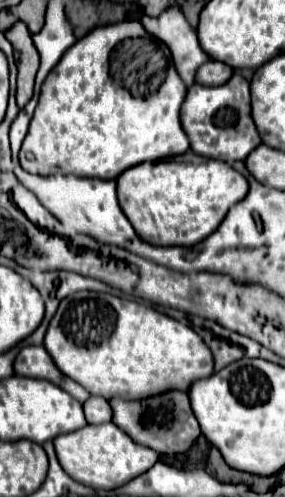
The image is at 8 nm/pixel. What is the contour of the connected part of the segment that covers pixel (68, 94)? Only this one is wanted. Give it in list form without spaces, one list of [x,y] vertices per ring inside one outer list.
[[[141,22],[99,26],[73,44],[43,82],[39,104],[19,152],[19,164],[29,174],[75,174],[85,178],[115,180],[123,170],[145,160],[163,160],[189,150],[189,140],[179,122],[179,108],[187,88],[177,76],[169,48],[149,36]]]

